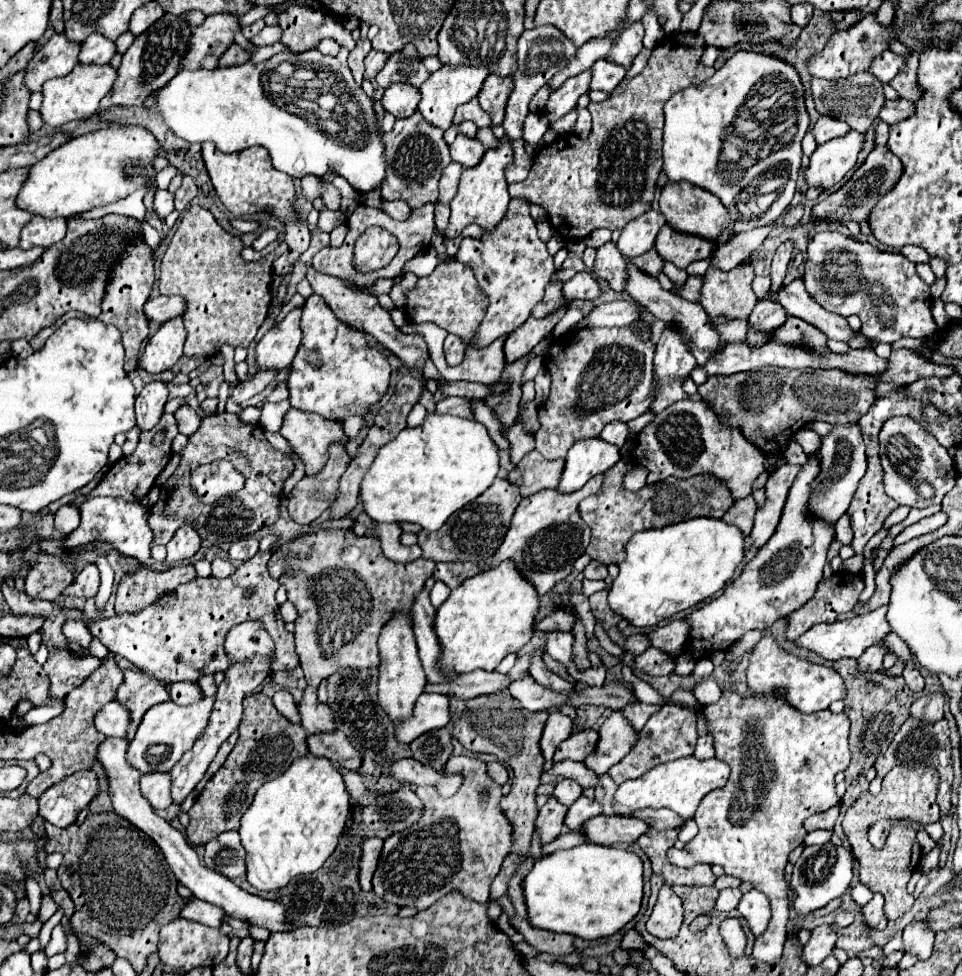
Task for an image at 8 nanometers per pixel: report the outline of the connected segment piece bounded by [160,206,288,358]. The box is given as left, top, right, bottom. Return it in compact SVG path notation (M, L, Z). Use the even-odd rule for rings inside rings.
M190 206L184 212L160 264L160 294L178 294L186 300L184 326L188 338L184 356L212 358L224 344L232 348L250 348L272 300L272 262L286 248L288 244L280 242L280 246L262 260L246 262L242 258L242 240L226 232L210 210Z

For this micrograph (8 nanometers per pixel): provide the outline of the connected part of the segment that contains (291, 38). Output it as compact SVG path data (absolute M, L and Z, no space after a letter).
M290 6L280 16L280 28L284 30L282 42L290 46L292 52L312 50L322 38L336 38L340 46L354 48L356 42L350 32L326 10Z

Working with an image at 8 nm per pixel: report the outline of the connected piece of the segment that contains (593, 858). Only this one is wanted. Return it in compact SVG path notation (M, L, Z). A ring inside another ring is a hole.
M586 842L538 858L522 888L532 926L596 940L616 934L638 914L642 902L642 860L630 850Z

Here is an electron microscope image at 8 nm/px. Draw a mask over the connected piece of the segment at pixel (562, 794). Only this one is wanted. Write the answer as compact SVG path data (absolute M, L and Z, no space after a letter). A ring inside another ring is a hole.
M562 780L562 782L556 784L554 796L556 796L562 804L570 806L570 804L574 804L574 800L578 800L578 798L582 796L582 786L576 784L574 780Z

